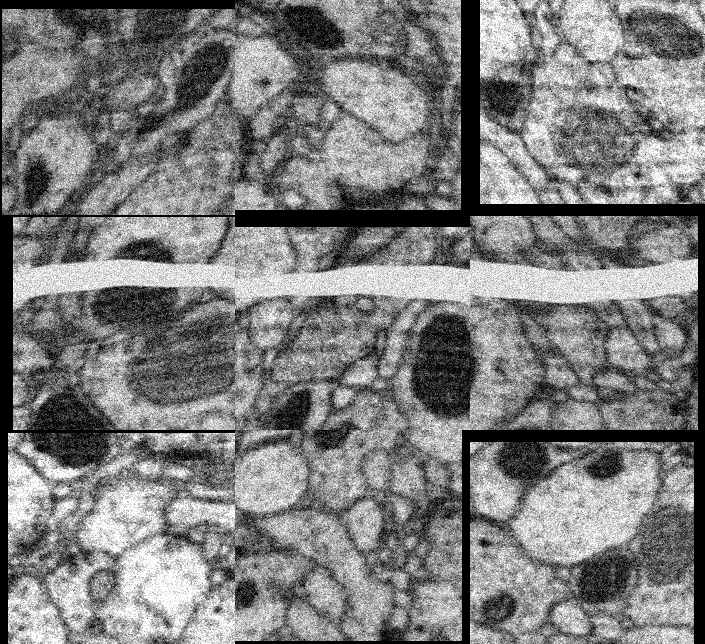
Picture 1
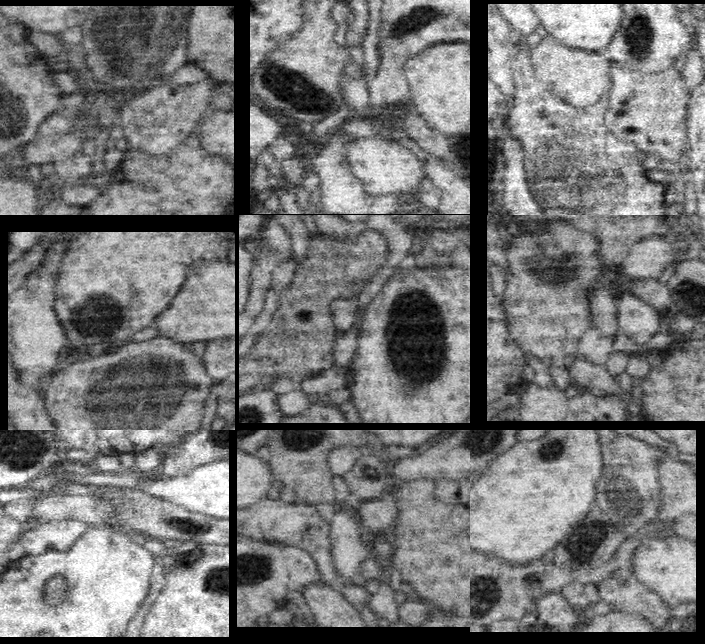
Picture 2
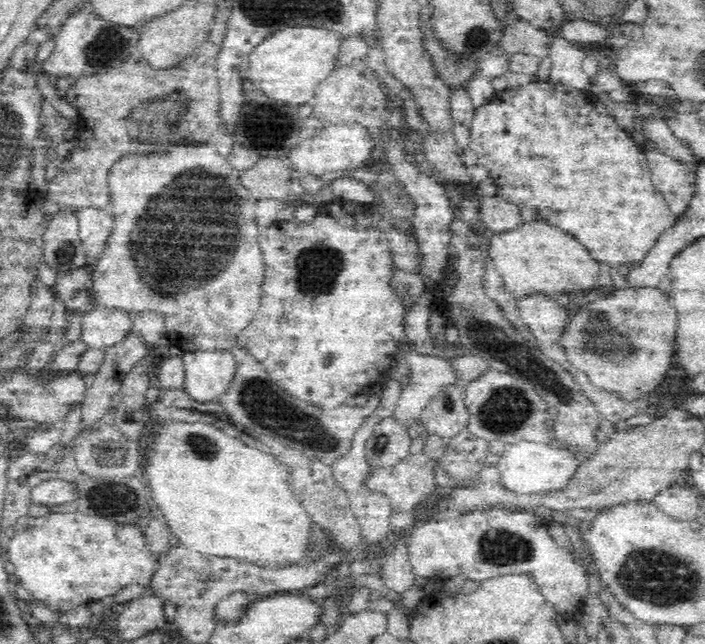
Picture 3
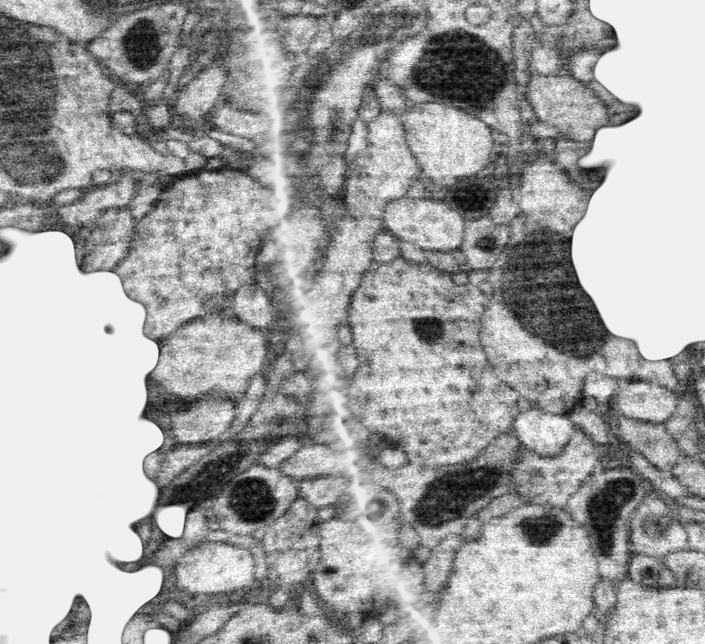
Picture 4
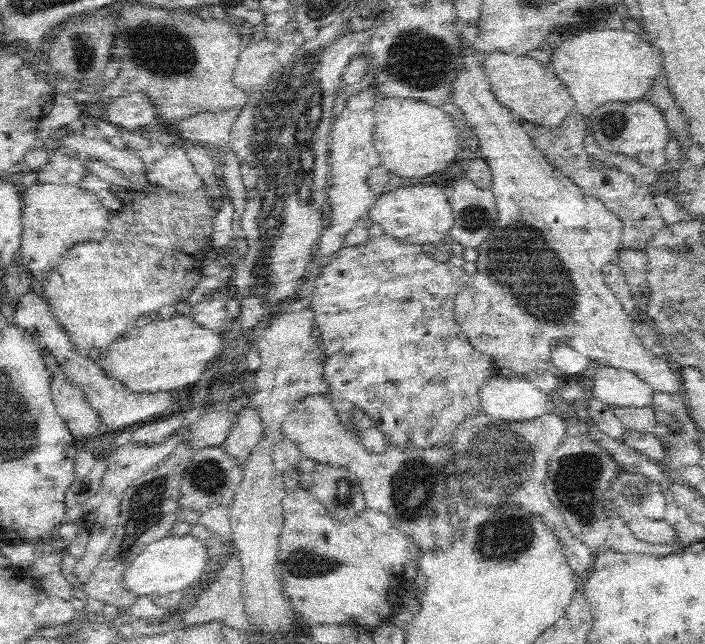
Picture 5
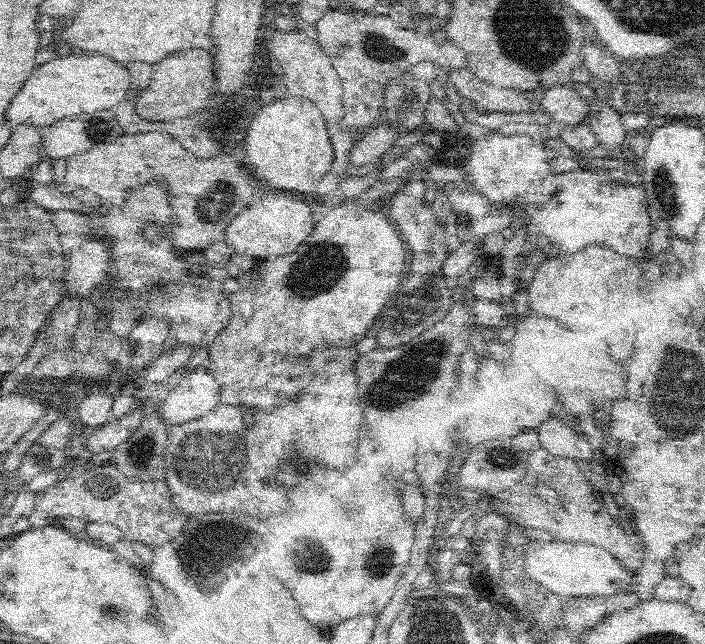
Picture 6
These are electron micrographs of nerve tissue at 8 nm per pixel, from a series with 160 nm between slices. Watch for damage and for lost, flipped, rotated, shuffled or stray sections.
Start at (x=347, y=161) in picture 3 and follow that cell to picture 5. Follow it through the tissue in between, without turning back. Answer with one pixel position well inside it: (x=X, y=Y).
(x=422, y=215)

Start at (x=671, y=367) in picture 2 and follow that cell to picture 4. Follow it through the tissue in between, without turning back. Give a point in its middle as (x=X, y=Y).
(x=695, y=477)

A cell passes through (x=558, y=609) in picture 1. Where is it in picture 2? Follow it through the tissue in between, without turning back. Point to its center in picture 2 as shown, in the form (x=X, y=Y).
(x=554, y=610)

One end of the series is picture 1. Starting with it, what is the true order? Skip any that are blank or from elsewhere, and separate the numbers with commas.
1, 2, 3, 4, 5, 6

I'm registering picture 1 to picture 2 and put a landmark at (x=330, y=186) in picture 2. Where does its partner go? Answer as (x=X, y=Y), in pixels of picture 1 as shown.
(x=340, y=129)

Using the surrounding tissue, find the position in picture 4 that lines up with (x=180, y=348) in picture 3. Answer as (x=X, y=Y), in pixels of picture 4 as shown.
(x=577, y=415)

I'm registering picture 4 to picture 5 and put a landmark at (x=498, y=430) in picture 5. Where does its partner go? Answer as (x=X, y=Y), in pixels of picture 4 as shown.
(x=525, y=452)

